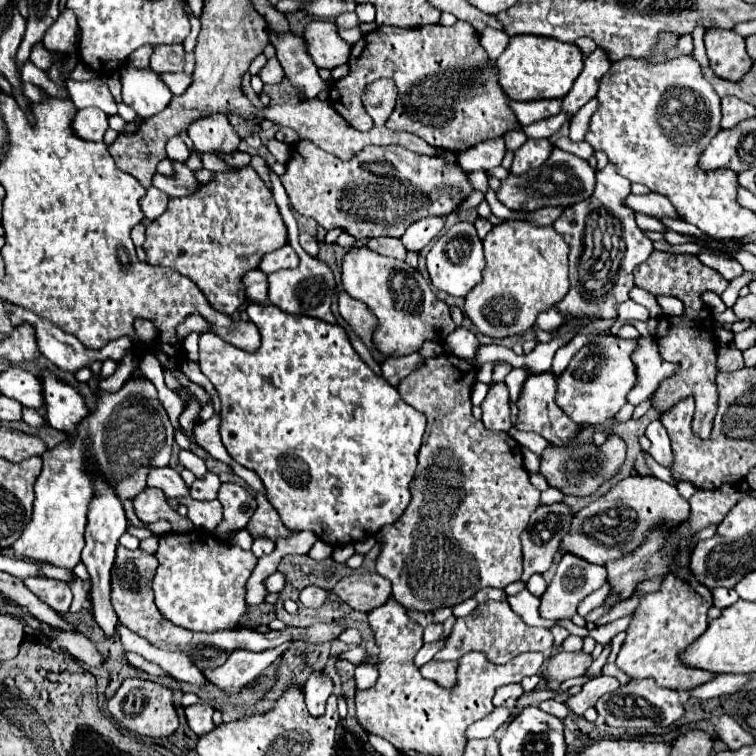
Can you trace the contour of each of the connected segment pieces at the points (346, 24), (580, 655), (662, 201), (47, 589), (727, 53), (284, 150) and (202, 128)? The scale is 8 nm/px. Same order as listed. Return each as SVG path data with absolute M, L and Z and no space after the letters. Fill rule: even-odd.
M344 12L344 14L340 14L336 19L335 23L339 27L350 28L350 26L360 26L362 22L358 20L358 16L356 16L356 12Z
M558 652L548 660L548 664L542 668L540 676L546 682L564 682L574 676L582 676L586 668L592 664L592 656L584 652Z
M648 192L644 195L630 194L624 204L628 208L632 208L634 212L646 212L646 214L656 216L656 218L666 216L666 214L676 216L674 206L670 206L670 202L664 196L660 196L658 192Z
M26 578L24 584L34 592L40 600L44 600L56 612L68 612L72 602L72 592L68 584L52 578Z
M706 30L704 32L706 54L710 60L710 68L716 76L740 82L748 68L752 66L752 58L746 52L744 38L732 30Z
M270 140L266 146L268 146L268 150L274 154L274 158L276 158L278 162L282 162L282 164L286 164L286 162L288 162L290 146L286 146L284 142L278 142L278 140Z
M212 114L212 118L200 118L188 128L188 136L198 152L210 154L234 154L238 150L240 138L230 126L228 118L222 114Z

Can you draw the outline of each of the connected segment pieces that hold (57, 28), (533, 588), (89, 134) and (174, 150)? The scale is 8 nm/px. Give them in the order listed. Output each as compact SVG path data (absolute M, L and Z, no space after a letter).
M64 10L42 38L46 50L60 54L76 54L78 42L80 42L78 24L76 24L76 16L72 16L70 10Z
M536 574L536 576L532 576L532 578L528 580L526 588L530 590L530 594L534 594L536 598L540 598L540 596L544 594L544 590L546 590L546 582L544 582L544 578L542 578L540 574Z
M98 108L78 110L72 118L72 130L78 138L90 142L102 142L102 136L108 128L108 116Z
M172 138L166 146L166 152L168 152L168 158L174 160L174 162L182 162L186 164L186 160L190 158L190 150L186 148L184 140L182 138Z

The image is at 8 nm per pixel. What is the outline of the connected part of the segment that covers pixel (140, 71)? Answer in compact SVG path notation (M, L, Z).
M126 64L120 68L120 82L124 104L134 108L136 114L144 118L164 110L172 98L160 74L156 74L152 68L136 68Z

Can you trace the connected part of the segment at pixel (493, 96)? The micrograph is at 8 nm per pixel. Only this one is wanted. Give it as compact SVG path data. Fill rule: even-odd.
M456 22L454 26L424 26L420 30L400 30L394 26L378 26L376 30L364 34L360 42L352 46L350 54L350 74L330 86L330 104L336 108L336 112L342 114L342 118L354 126L360 132L368 132L374 122L366 114L362 106L362 92L364 88L378 80L378 78L392 78L398 86L398 102L392 112L392 116L386 120L388 130L404 130L412 132L424 142L428 142L434 148L442 148L448 152L466 152L468 148L476 146L478 142L500 138L510 130L518 130L518 120L508 106L508 98L500 90L496 64L488 58L486 50L480 46L478 32L468 22Z

